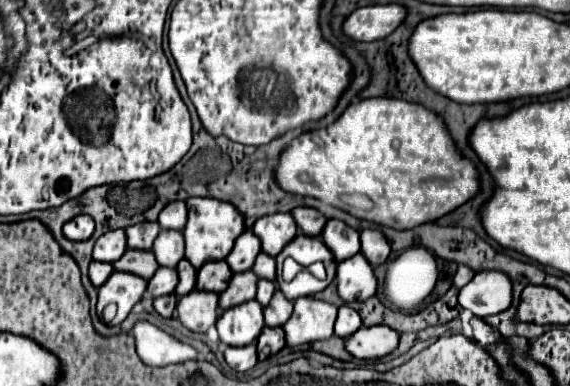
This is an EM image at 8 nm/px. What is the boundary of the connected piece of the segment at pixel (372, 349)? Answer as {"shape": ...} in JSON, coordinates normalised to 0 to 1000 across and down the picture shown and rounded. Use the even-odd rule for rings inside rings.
{"shape":[[[679,845],[630,850],[616,876],[609,876],[605,902],[626,927],[658,933],[686,917],[700,896],[700,860]]]}

